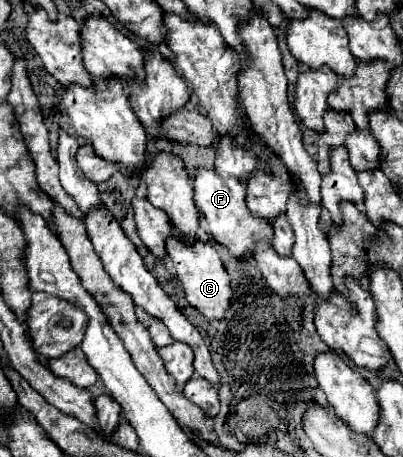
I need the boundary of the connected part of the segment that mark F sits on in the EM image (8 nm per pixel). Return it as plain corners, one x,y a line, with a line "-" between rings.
198,169
192,183
194,183
194,201
208,221
212,239
224,245
232,257
248,259
254,255
256,241
272,241
272,227
268,225
268,221
258,219
248,211
244,199
246,187
238,183
238,179
232,177
220,179
220,175
216,175
214,169

